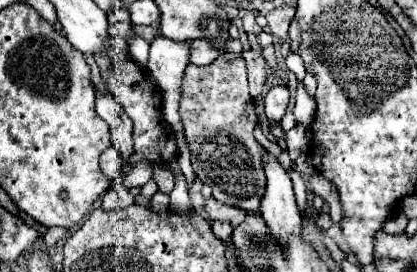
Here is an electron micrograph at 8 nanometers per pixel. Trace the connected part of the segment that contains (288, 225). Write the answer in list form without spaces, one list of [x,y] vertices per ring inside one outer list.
[[[267,152],[261,156],[261,162],[267,176],[267,186],[259,210],[269,230],[279,238],[285,238],[285,234],[301,230],[301,212],[295,202],[293,184],[275,156]]]

